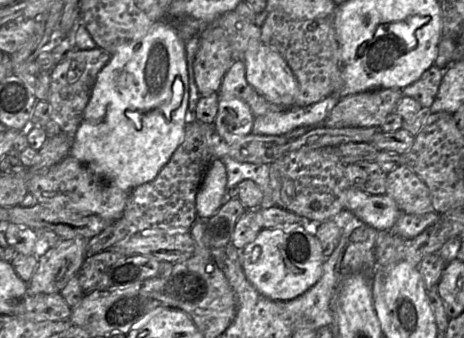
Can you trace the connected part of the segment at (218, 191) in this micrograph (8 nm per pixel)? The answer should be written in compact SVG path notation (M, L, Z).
M212 159L195 197L195 211L200 219L210 218L223 204L226 171L219 159Z

